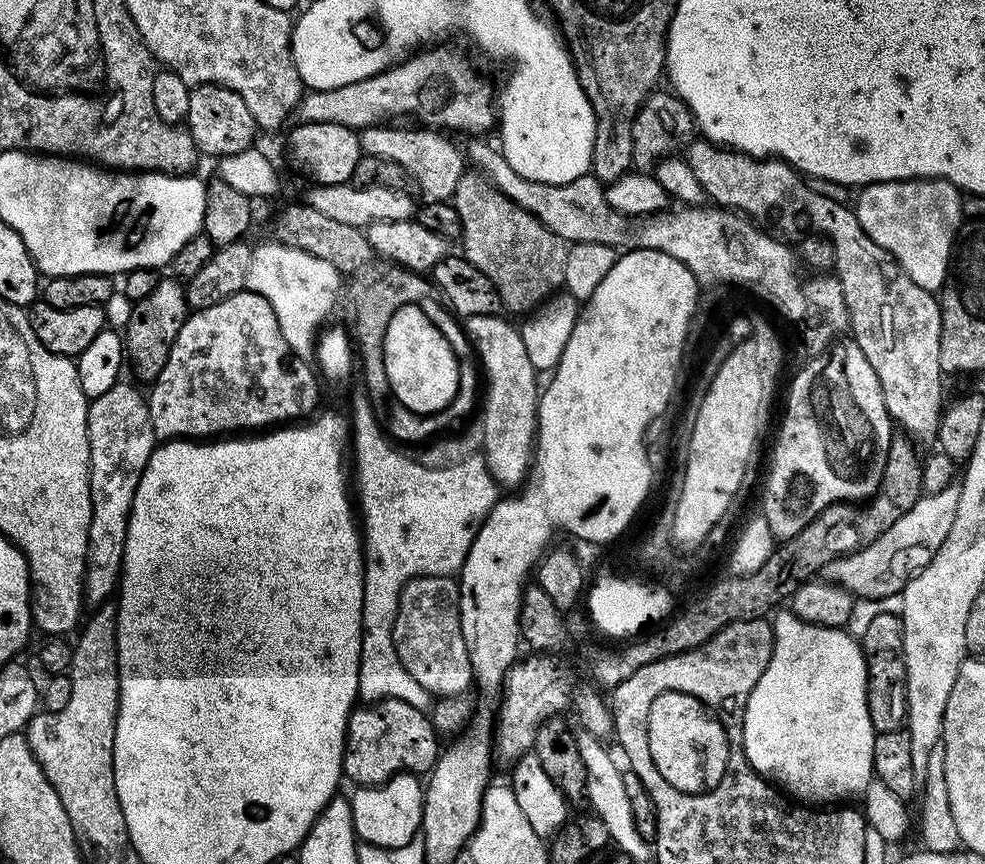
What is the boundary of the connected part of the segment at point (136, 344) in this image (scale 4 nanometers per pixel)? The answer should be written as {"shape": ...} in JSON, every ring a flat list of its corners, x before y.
{"shape":[[161,278,151,294,146,294,146,298,133,303,129,321,122,329,122,339,127,363,132,363,132,372,137,376,137,381,154,382,158,374,162,374,162,366,166,366,166,358,170,358,170,346,174,346,178,330,182,330,190,315,184,290,185,285,181,281]]}

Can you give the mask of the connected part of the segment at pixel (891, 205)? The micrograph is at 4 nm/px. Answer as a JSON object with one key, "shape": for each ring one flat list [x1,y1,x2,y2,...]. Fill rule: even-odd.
{"shape":[[946,179,895,180,894,182,865,185,854,203,858,222,870,239,886,249,897,264,918,286,935,293,943,287,954,254,954,247,963,225,963,193]]}

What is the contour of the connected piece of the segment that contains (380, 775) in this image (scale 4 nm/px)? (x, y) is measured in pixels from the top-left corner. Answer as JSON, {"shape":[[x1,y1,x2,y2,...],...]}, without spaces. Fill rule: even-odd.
{"shape":[[398,698,377,700,353,708,348,719,348,733,344,739,344,776,353,780,356,786,384,784,399,772,428,774,436,764,442,751,436,728,428,712,410,706,410,702,398,702]]}

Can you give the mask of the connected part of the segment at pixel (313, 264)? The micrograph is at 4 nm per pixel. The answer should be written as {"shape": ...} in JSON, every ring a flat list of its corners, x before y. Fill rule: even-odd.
{"shape":[[257,243,253,247,250,274,246,274,244,287,249,292,262,294,262,298,274,306,278,330,282,330,282,338,286,338,288,349,296,356,311,357,318,333,325,327,324,319,331,314,336,304,342,274,322,258,314,258,285,244,267,243]]}

